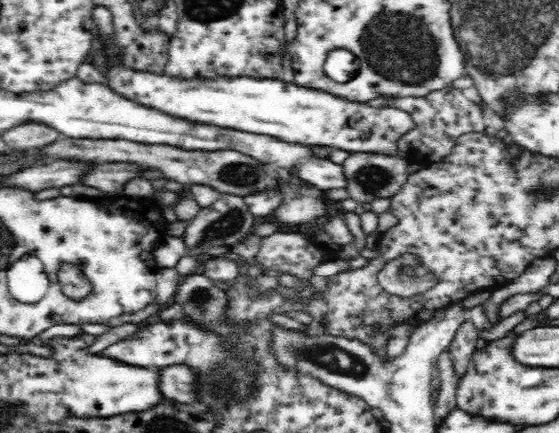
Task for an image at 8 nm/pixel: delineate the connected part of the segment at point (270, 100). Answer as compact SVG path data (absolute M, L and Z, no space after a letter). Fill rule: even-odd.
M112 59L108 65L106 65L106 71L104 71L103 74L104 77L106 77L106 85L118 95L122 95L122 97L126 97L126 99L130 99L130 101L134 101L134 103L138 103L138 105L144 105L144 107L150 107L150 109L158 109L158 111L162 111L162 113L166 113L166 115L170 115L170 117L177 117L178 119L184 119L186 121L191 121L196 124L204 124L204 125L216 125L220 126L221 128L232 128L237 129L240 131L247 131L248 133L257 133L257 134L268 134L269 136L274 136L277 138L280 138L282 141L287 141L290 143L300 143L302 145L308 146L308 147L314 147L314 146L334 146L334 149L346 149L352 153L356 152L382 152L384 154L400 154L405 155L404 153L401 153L401 151L397 151L397 147L395 146L395 141L404 133L407 132L412 126L412 118L408 113L404 113L401 109L396 109L394 107L386 107L386 109L374 109L374 107L366 107L366 105L360 105L360 102L352 102L348 101L347 99L340 99L339 97L334 97L333 95L330 95L328 93L324 93L321 91L312 91L312 89L308 89L305 87L300 87L299 85L296 85L294 82L286 83L280 79L276 78L269 78L269 77L252 77L252 76L246 76L246 74L240 74L239 76L226 76L226 74L220 74L219 76L216 76L215 78L210 77L191 77L191 78L184 78L180 76L170 76L170 74L164 72L164 73L156 73L152 72L152 70L139 70L136 68L132 68L132 66L127 66L123 62L118 62L115 59Z

